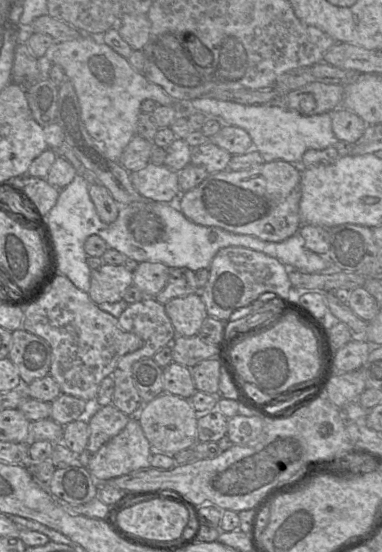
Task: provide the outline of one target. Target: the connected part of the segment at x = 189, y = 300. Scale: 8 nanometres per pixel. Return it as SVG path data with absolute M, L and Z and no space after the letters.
M200 291L173 298L164 307L176 336L196 336L208 317Z

